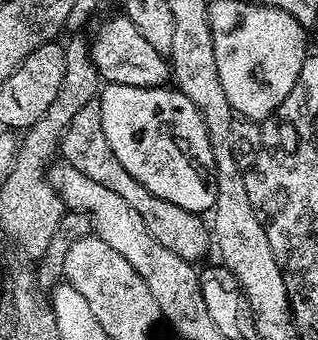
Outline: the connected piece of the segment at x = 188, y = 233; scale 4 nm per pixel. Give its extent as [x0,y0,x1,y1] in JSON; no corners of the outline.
[60,99,212,263]

